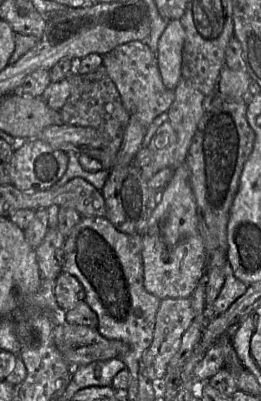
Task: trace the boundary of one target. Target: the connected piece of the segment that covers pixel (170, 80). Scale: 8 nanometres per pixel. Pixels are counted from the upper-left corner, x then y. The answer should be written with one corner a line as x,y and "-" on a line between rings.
171,20
158,43
158,67
163,84
175,90
181,79
185,29
179,20

